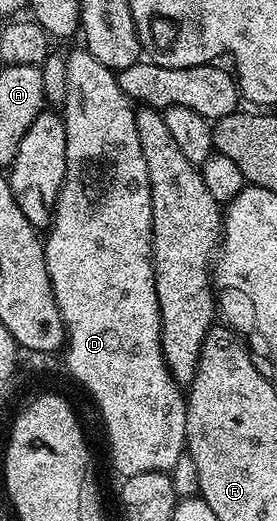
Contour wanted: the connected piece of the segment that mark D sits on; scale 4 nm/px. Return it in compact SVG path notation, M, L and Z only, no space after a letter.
M86 50L67 53L66 62L66 102L62 105L62 115L66 126L66 174L58 194L56 213L52 223L43 237L46 270L52 279L54 298L58 302L58 310L62 314L62 322L66 333L66 353L68 352L68 372L81 384L88 388L90 395L96 399L100 407L100 416L104 419L104 428L108 431L108 448L112 451L112 464L120 471L121 477L147 472L171 473L174 462L186 450L186 403L185 393L181 385L170 374L166 366L166 358L162 354L160 341L160 307L154 282L154 266L152 265L152 199L150 198L150 178L146 174L146 158L142 158L142 142L138 140L136 125L136 108L128 95L120 89L117 73L111 68L102 66L94 54Z

